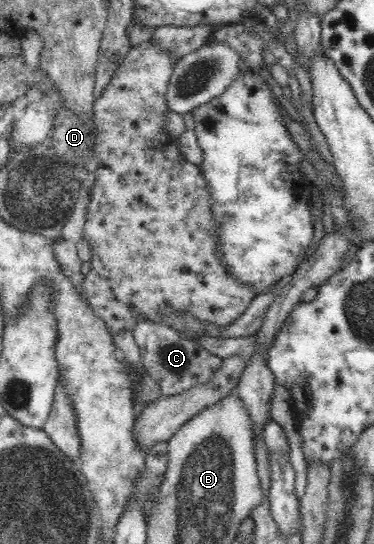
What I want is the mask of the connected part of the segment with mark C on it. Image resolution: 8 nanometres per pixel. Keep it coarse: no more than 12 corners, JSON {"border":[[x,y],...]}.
{"border":[[169,324],[132,334],[165,396],[207,382],[221,357]]}

